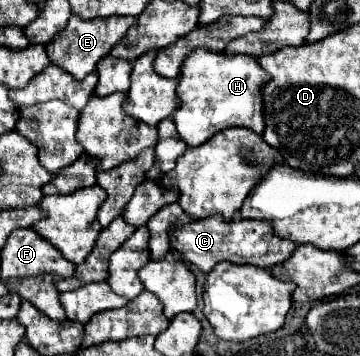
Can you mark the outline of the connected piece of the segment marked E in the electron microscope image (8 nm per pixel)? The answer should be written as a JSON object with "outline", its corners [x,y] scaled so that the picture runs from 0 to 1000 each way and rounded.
{"outline":[[[200,45],[189,73],[133,118],[133,163],[144,180],[194,202],[206,219],[228,225],[239,208],[267,197],[267,180],[311,140],[311,129],[350,96],[350,84],[378,62],[372,45],[300,45],[300,51],[211,51]]]}

